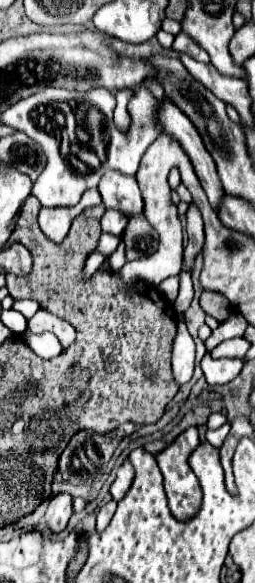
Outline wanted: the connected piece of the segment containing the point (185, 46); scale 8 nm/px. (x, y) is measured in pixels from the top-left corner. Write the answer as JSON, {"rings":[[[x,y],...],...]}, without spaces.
{"rings":[[[183,32],[175,36],[173,50],[175,50],[175,52],[185,52],[185,54],[197,58],[199,62],[209,62],[209,54],[207,54],[197,42],[193,42],[193,38],[189,38],[189,36],[183,34]]]}

